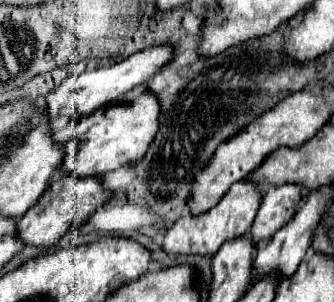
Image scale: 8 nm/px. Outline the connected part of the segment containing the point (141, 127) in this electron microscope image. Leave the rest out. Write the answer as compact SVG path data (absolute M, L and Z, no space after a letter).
M144 92L132 104L114 104L110 108L100 108L90 116L75 120L72 128L72 144L64 142L64 160L58 168L62 174L74 174L76 178L104 176L124 164L134 164L146 154L148 144L158 132L158 100Z

